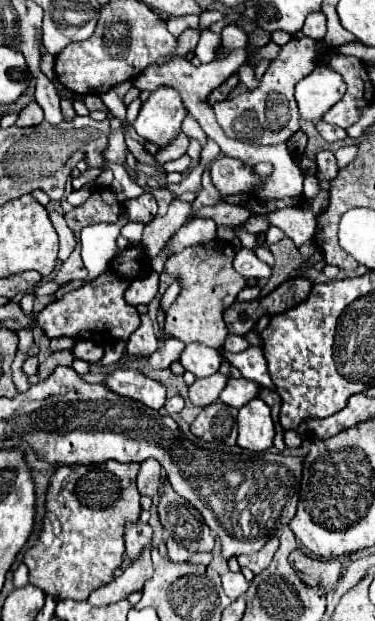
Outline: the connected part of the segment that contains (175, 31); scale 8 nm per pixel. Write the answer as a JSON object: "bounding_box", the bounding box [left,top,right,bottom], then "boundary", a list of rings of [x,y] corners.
{"bounding_box":[168,16,198,36],"boundary":[[[180,16],[180,18],[170,18],[168,20],[168,32],[172,36],[180,36],[186,28],[198,30],[198,16]]]}

